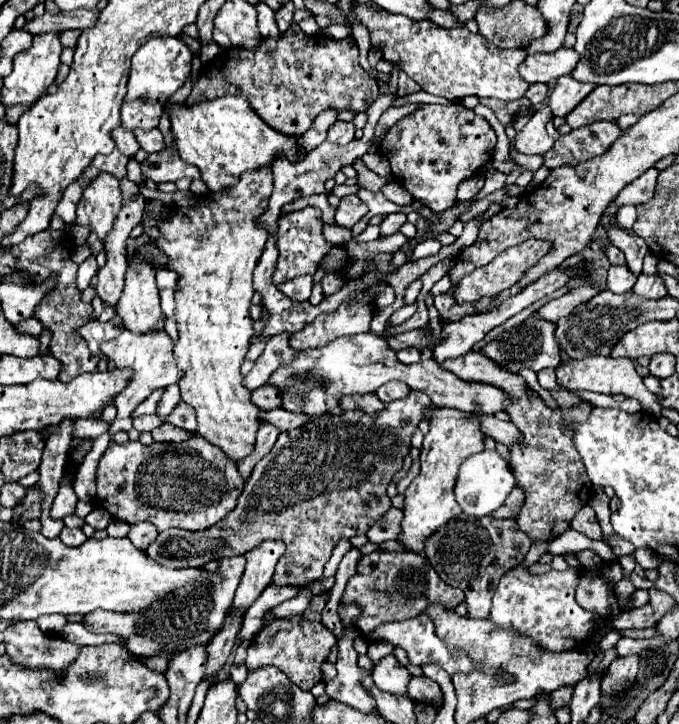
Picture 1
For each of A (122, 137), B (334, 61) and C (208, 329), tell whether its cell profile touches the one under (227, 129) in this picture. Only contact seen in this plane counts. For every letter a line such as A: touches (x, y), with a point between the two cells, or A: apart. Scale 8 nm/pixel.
A: apart
B: touches (251, 109)
C: touches (239, 180)

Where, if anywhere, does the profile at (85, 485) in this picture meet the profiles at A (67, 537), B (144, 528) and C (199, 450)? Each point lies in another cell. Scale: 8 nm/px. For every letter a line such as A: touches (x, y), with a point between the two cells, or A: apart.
A: apart
B: apart
C: touches (96, 471)

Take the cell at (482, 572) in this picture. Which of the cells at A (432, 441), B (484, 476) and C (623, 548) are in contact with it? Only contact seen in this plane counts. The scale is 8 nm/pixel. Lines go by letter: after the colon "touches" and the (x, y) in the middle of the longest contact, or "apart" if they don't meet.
A: touches (438, 527)
B: touches (475, 516)
C: apart

